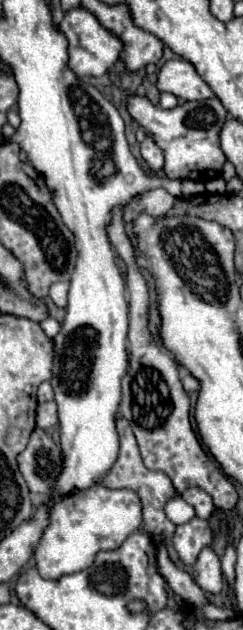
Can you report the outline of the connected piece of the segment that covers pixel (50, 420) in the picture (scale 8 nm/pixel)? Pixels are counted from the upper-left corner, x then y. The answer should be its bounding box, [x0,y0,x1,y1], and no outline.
[36,402,58,428]

